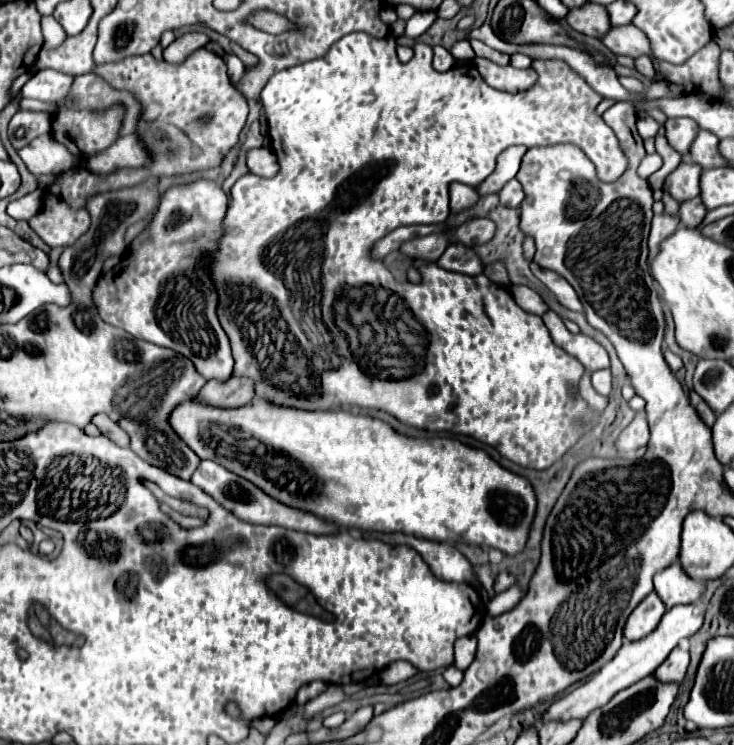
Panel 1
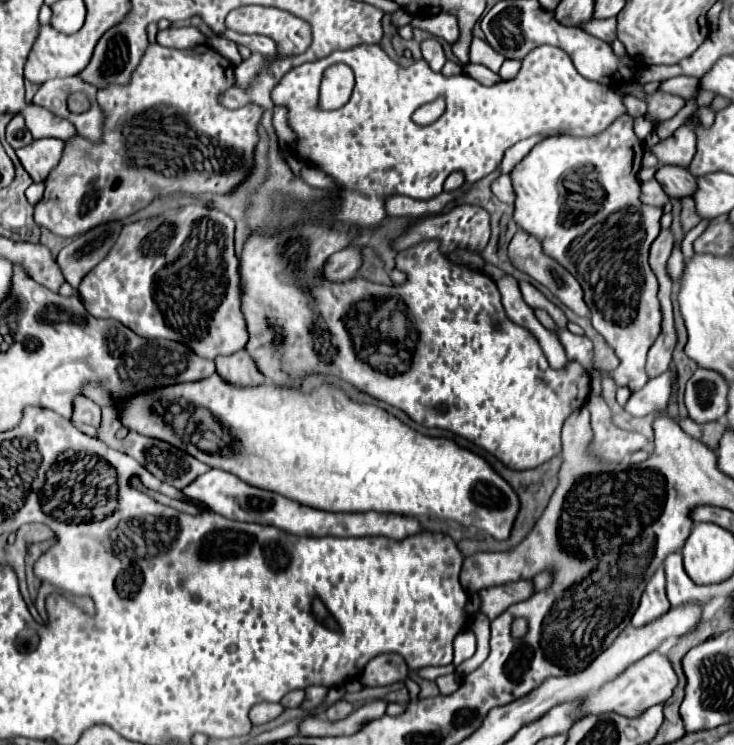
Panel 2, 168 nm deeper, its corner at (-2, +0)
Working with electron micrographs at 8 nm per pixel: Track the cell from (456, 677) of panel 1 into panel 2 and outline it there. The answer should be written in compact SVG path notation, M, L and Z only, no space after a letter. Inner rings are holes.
M450 673L450 675L444 675L444 677L438 677L436 683L438 683L442 695L450 695L450 693L454 693L454 691L460 687L460 681L458 681L458 675L456 675L456 673Z

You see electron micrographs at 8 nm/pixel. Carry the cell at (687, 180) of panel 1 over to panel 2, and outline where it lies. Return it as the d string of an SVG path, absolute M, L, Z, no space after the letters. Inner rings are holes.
M662 165L656 171L656 179L666 191L668 197L682 199L686 195L692 195L696 191L696 179L686 167L678 165Z

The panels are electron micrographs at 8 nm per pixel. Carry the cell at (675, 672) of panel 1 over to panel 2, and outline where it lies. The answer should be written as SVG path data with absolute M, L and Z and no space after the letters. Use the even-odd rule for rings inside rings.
M652 651L650 655L642 657L634 665L630 665L614 681L606 683L602 689L592 693L584 703L586 715L590 715L590 713L600 715L600 713L616 711L616 713L626 715L626 717L636 717L644 709L648 709L648 707L652 707L656 703L668 701L672 697L672 691L674 691L676 685L678 685L678 677L676 677L676 671L672 669L670 659L666 655L660 655L658 651Z

